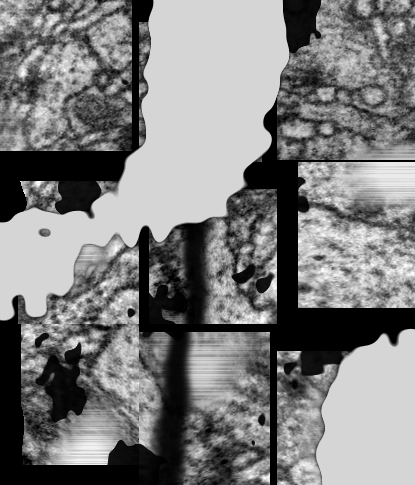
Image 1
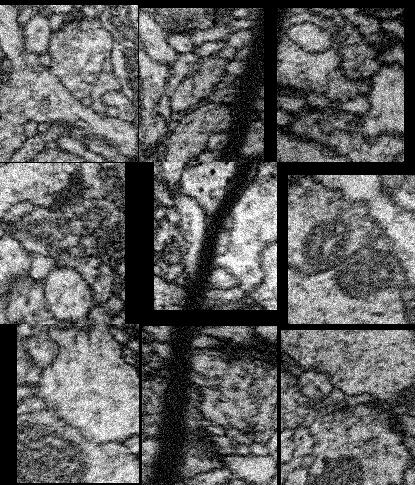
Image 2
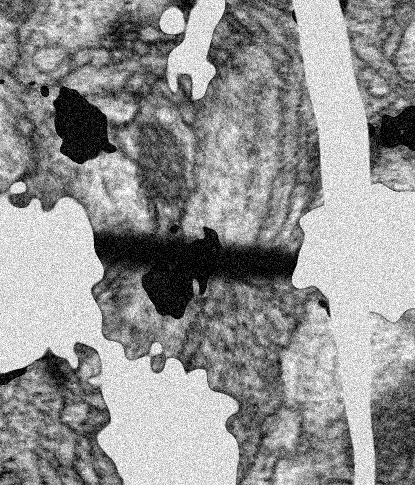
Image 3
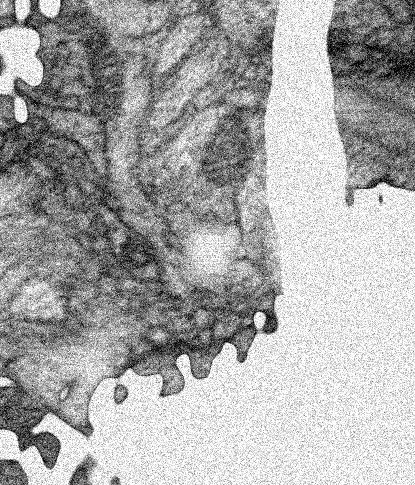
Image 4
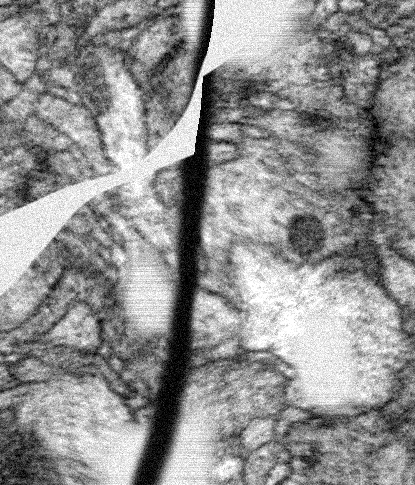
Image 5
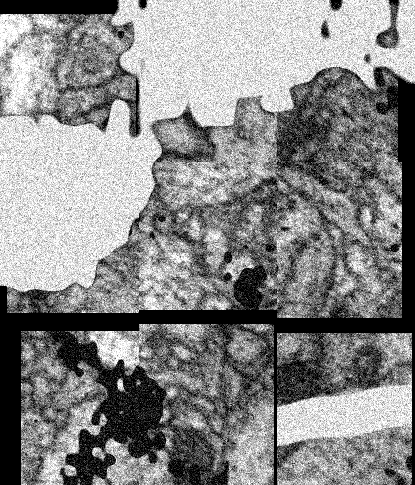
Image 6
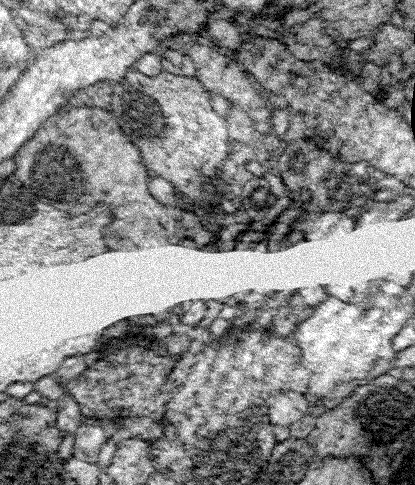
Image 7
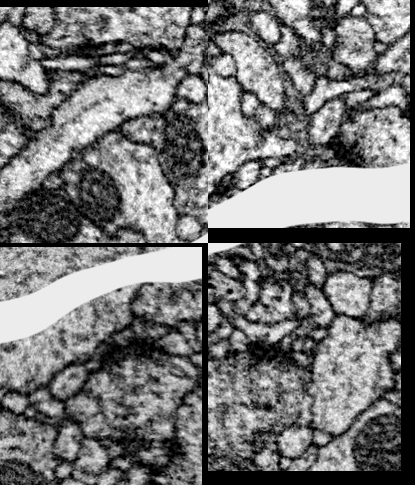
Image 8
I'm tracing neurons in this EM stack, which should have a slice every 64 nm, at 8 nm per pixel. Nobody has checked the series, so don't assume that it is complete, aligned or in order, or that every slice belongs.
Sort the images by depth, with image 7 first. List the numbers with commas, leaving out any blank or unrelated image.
7, 8, 2, 4, 5, 1, 3, 6

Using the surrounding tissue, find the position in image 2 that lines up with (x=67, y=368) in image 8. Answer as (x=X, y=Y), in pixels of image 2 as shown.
(x=316, y=374)

